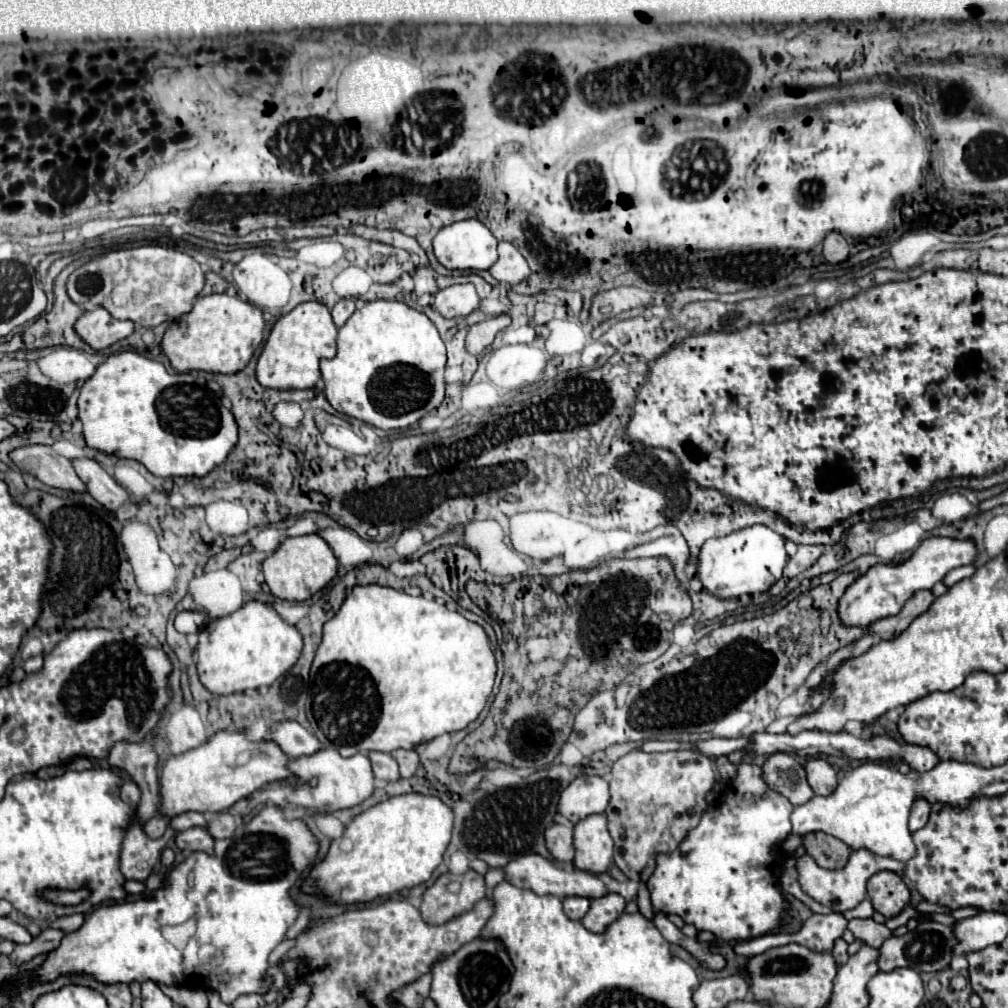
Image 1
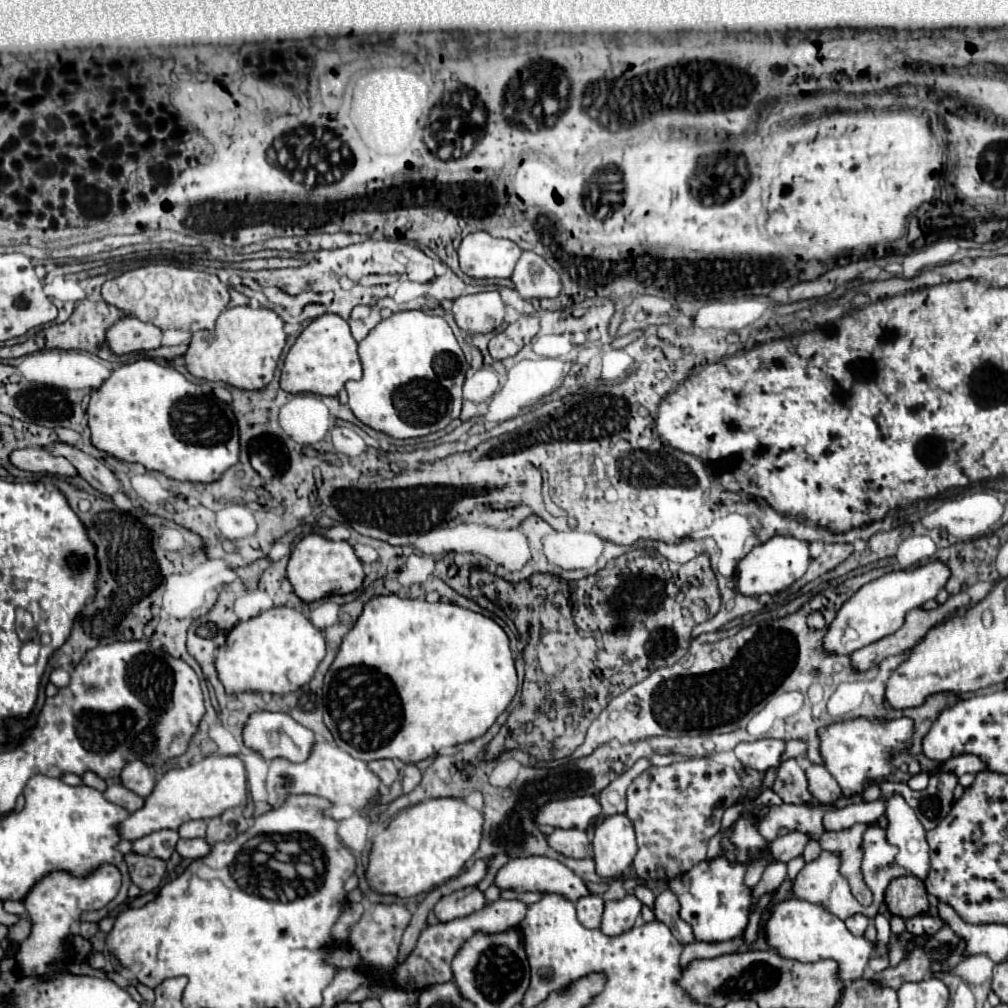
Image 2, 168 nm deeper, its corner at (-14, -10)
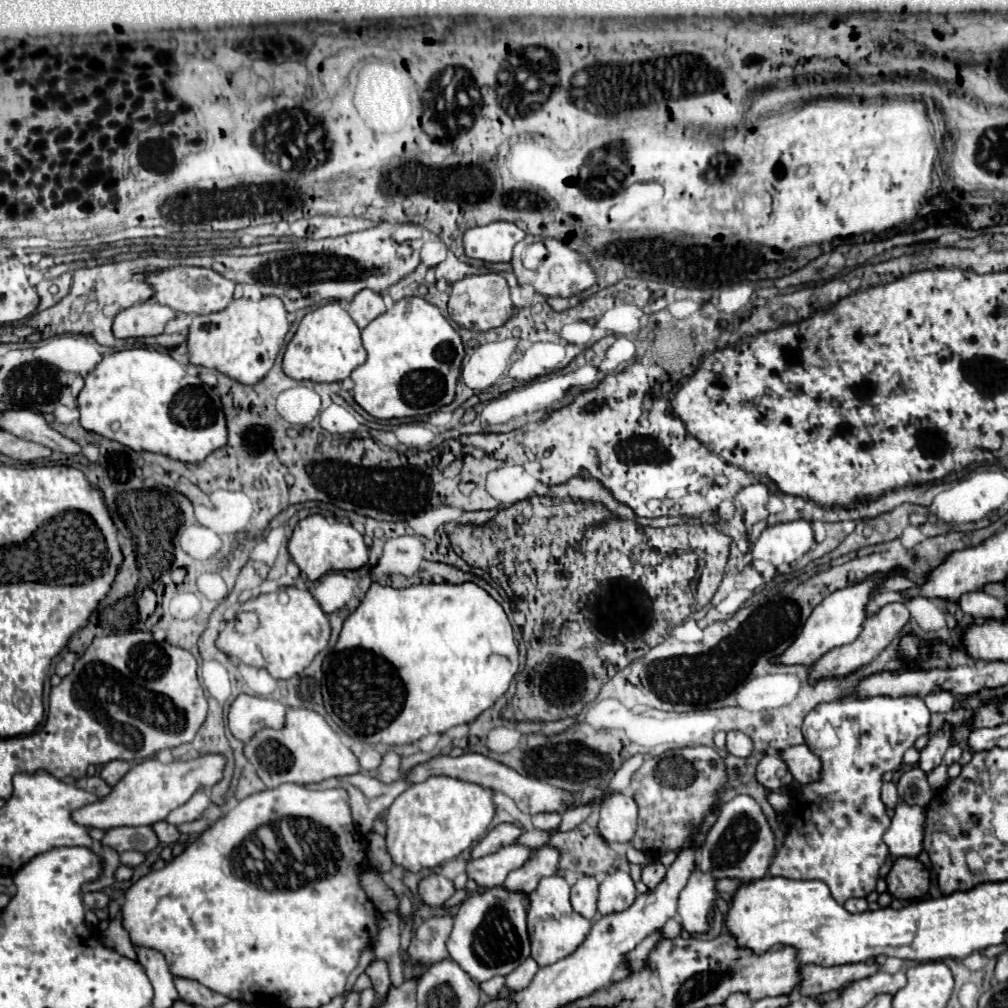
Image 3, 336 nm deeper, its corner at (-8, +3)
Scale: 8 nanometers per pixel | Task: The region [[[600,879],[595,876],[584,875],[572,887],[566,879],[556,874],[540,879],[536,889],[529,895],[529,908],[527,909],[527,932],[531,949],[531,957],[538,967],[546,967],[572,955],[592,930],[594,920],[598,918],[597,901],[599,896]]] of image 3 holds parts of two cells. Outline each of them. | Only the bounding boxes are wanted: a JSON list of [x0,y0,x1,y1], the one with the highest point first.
[[527,874,593,967],[570,875,599,921]]

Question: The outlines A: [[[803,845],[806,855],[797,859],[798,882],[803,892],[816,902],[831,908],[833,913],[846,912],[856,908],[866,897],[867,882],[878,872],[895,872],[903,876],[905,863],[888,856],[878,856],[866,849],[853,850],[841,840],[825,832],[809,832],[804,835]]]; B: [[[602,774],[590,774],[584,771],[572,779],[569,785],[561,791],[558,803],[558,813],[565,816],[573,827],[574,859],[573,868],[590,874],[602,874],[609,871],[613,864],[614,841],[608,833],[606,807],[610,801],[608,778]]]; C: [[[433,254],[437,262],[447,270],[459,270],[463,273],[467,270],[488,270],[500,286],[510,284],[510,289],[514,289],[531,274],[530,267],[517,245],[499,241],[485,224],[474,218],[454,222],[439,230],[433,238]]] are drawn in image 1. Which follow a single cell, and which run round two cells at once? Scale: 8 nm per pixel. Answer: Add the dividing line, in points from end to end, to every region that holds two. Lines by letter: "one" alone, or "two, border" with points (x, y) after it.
A: two, border (851, 851), (846, 862), (838, 868), (821, 867), (806, 855)
B: two, border (604, 813), (591, 813), (572, 826)
C: two, border (499, 241), (496, 244), (497, 258), (488, 270)

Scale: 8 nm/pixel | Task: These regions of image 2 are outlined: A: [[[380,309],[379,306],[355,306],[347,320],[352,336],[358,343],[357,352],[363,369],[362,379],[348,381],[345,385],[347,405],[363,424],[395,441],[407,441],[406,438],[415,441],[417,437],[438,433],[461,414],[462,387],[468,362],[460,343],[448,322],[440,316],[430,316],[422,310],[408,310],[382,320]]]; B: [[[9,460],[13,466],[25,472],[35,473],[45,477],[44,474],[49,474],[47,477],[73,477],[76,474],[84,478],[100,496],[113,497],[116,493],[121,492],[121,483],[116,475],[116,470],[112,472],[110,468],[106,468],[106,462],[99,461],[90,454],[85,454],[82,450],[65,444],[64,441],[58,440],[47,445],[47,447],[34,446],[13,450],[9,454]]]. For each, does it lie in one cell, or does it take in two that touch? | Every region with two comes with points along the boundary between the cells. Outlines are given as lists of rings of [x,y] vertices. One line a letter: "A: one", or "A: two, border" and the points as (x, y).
A: two, border (382, 320), (370, 331), (359, 343)
B: two, border (47, 447), (53, 455), (62, 456), (77, 473)

